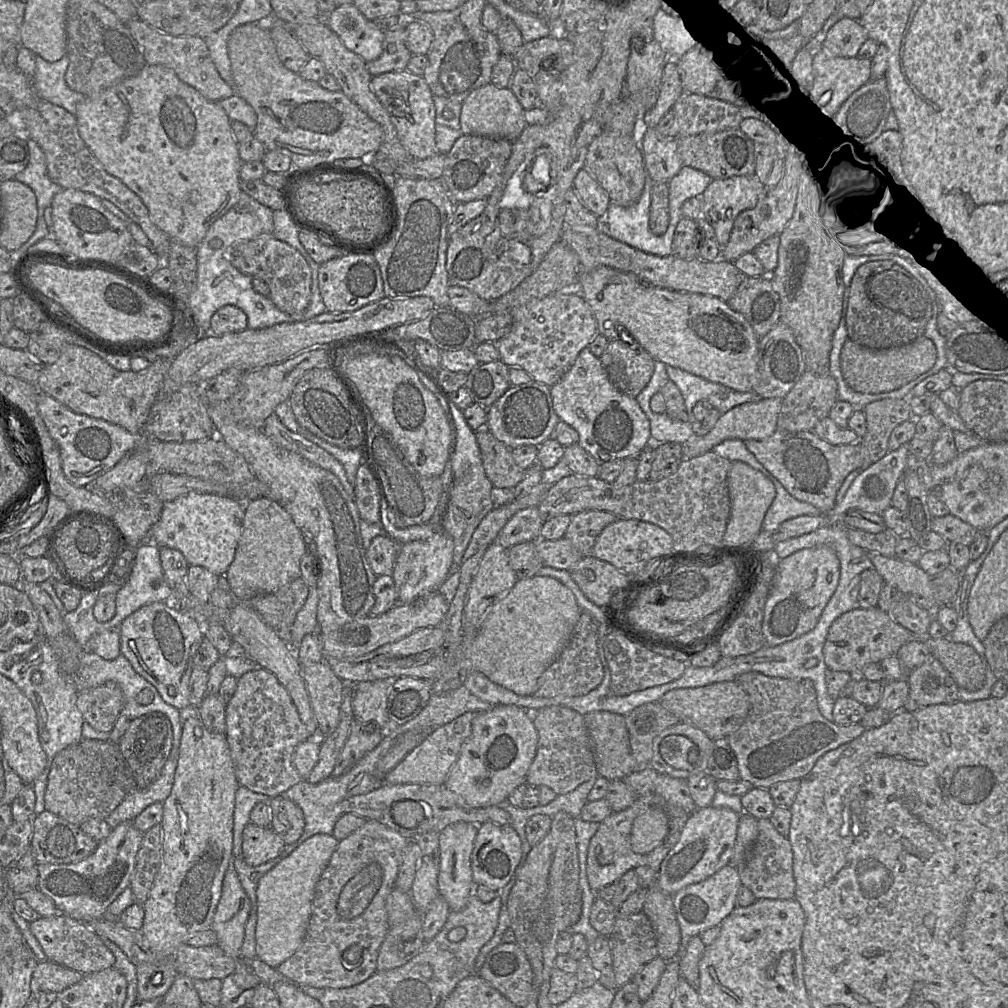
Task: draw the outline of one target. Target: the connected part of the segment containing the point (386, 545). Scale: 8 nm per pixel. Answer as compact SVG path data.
M387 535L373 538L366 555L376 576L392 574L400 548L401 544Z

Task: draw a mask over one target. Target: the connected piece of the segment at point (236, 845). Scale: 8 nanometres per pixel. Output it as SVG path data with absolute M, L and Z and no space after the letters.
M239 786L235 795L233 848L232 856L235 860L242 853L243 831L250 822L250 813L259 802L269 802L267 795L256 793L244 786Z

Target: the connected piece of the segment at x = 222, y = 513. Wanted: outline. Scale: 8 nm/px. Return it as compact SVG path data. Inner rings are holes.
M186 494L182 495L175 500L164 503L163 509L160 514L160 518L157 521L157 523L152 527L152 529L149 532L149 536L147 537L146 541L143 541L141 543L154 543L159 547L167 547L172 548L180 551L182 555L184 556L185 560L187 561L189 566L200 566L205 569L207 569L209 572L215 574L216 576L224 575L232 563L234 559L234 555L236 552L236 548L242 533L242 527L243 527L243 520L244 520L244 503L241 503L240 501L231 498L229 496L221 496L221 495L215 495L215 494Z

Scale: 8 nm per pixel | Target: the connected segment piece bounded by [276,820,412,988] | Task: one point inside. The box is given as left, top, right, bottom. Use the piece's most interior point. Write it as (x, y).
(349, 905)

